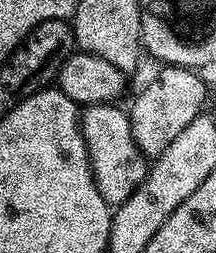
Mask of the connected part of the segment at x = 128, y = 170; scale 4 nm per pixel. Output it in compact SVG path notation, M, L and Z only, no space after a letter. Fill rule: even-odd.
M115 103L90 104L83 109L82 127L88 143L88 157L92 161L92 174L102 198L110 206L118 206L134 194L134 190L148 177L149 157L140 148L132 132L132 117Z

